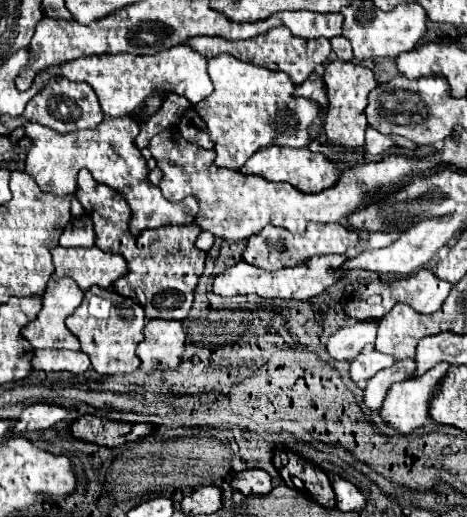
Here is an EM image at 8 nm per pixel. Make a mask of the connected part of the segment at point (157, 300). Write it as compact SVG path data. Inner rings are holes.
M81 169L77 175L77 191L75 197L85 207L95 223L97 241L95 245L101 251L119 253L129 263L129 273L115 281L113 289L125 297L139 299L145 309L145 317L149 319L179 319L183 321L193 305L193 291L197 279L203 273L205 251L195 247L195 237L199 235L199 227L195 223L181 227L165 227L165 229L149 229L141 235L131 235L128 230L131 209L119 193L113 193L103 183L97 183L87 169Z

